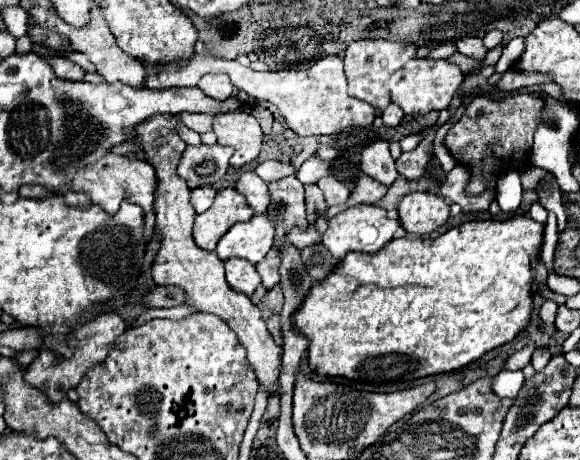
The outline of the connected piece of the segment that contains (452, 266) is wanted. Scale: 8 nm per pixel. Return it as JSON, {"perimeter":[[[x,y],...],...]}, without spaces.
{"perimeter":[[[528,215],[524,217],[512,217],[512,219],[488,219],[488,221],[468,221],[460,227],[454,227],[446,231],[444,235],[438,235],[436,239],[432,237],[402,237],[402,239],[392,239],[386,247],[382,247],[378,253],[350,253],[346,255],[324,281],[318,281],[312,285],[296,313],[292,315],[292,325],[298,333],[302,333],[308,339],[308,365],[314,373],[326,375],[326,377],[346,377],[354,381],[374,381],[374,383],[396,383],[396,381],[412,381],[436,373],[446,373],[460,369],[484,353],[512,341],[530,321],[530,311],[532,311],[532,295],[530,287],[532,283],[532,273],[530,273],[530,263],[532,259],[540,253],[542,245],[542,233],[544,225],[532,221]]]}

